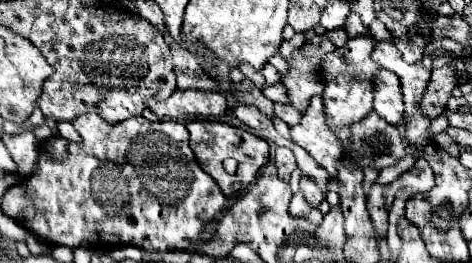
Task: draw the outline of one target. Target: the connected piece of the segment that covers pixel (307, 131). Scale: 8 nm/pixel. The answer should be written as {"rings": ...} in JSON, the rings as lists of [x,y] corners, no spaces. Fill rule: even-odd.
{"rings":[[[316,95],[310,99],[302,121],[290,127],[290,137],[294,143],[304,147],[332,177],[336,175],[336,161],[342,157],[342,143],[326,125],[322,97]]]}

